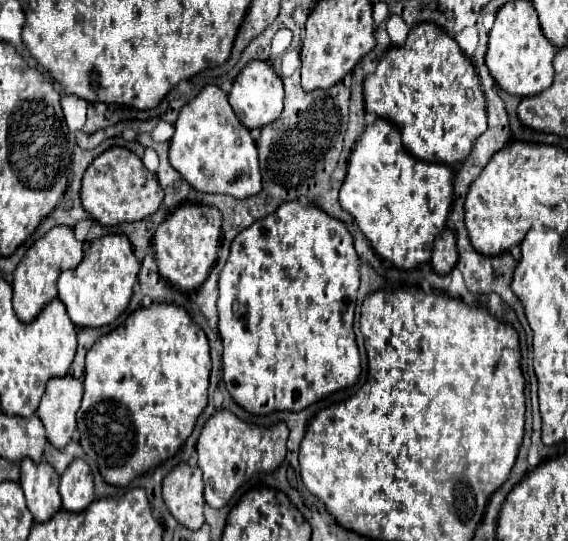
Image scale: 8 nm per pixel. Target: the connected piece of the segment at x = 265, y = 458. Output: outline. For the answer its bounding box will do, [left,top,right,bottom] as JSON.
[197,409,289,509]

